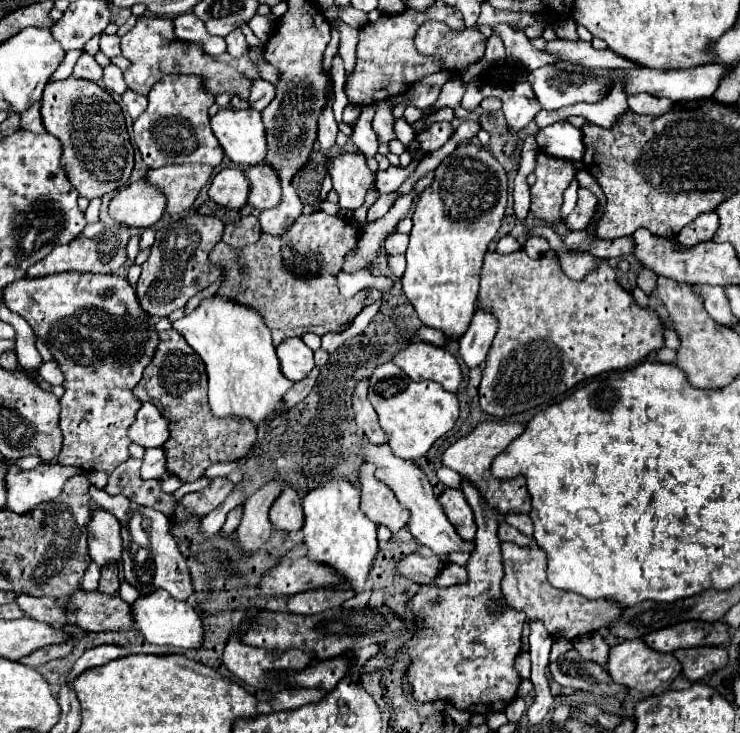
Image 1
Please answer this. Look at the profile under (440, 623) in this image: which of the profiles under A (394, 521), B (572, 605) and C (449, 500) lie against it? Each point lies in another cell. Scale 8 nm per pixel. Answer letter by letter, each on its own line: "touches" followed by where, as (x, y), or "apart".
A: apart
B: touches (503, 570)
C: touches (471, 510)

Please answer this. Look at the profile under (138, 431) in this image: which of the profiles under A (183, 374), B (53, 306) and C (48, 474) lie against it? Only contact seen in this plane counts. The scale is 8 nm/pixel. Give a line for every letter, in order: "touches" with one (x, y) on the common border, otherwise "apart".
A: touches (163, 416)
B: touches (131, 424)
C: apart

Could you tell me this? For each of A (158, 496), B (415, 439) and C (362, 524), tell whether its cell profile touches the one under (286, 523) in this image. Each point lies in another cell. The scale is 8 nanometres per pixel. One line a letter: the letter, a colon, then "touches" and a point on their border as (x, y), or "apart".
A: apart
B: apart
C: touches (303, 513)

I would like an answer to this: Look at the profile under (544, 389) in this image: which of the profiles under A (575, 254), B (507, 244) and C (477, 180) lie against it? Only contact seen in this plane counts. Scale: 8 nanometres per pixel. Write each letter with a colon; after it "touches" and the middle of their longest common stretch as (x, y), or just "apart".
A: touches (564, 270)
B: touches (508, 253)
C: touches (480, 276)

